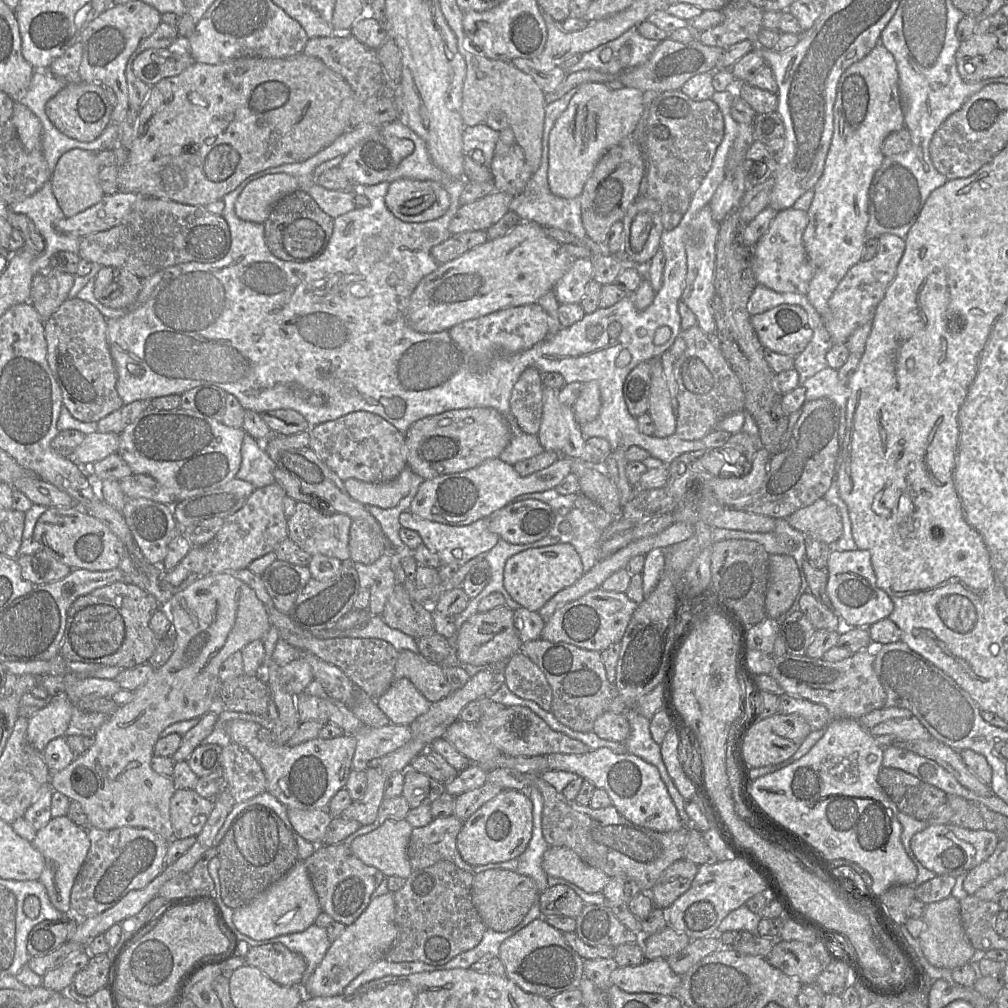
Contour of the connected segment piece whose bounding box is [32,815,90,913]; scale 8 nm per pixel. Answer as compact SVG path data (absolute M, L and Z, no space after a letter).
M67 815L55 817L37 831L32 844L44 857L45 867L38 880L45 886L52 905L63 913L72 913L70 895L90 848L88 831L77 826Z

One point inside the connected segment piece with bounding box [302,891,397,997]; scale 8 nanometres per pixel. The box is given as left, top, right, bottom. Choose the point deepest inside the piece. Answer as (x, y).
(367, 940)

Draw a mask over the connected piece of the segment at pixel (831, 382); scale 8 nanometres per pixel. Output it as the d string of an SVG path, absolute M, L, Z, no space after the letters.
M827 367L808 378L802 386L806 389L805 401L826 397L837 404L841 413L841 423L839 428L841 450L846 429L846 405L850 395L849 387L840 382L838 371L831 367Z

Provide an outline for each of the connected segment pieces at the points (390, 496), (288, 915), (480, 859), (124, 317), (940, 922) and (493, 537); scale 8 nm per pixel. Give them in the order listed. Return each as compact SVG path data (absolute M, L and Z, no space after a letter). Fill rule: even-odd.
M406 466L397 478L386 483L368 483L355 478L344 481L344 487L352 499L365 506L393 508L410 490L413 471Z
M299 861L282 878L271 884L249 904L233 913L235 927L253 940L267 940L277 936L302 932L315 923L322 912L304 861Z
M503 790L482 805L464 823L457 836L457 849L471 866L517 859L532 837L533 805L526 791Z
M730 88L721 92L714 92L711 99L718 105L719 109L722 112L724 118L724 136L716 149L715 156L712 161L712 166L704 179L702 180L699 188L694 193L691 202L689 204L688 210L682 217L680 223L672 230L664 230L662 232L660 238L660 249L663 251L665 256L665 264L663 268L663 278L662 278L662 286L655 293L653 302L643 311L637 310L633 301L633 295L628 294L622 300L614 304L609 308L598 308L591 314L585 314L582 320L574 323L572 326L568 328L562 328L556 335L552 337L547 337L543 341L537 343L532 348L525 350L523 352L519 352L512 355L504 355L498 356L488 360L482 360L475 357L470 351L465 351L462 347L460 347L457 343L455 343L448 331L436 332L436 333L421 333L412 329L407 322L407 309L410 300L410 296L413 293L414 289L420 282L420 280L435 271L439 267L439 263L432 257L431 249L440 244L441 242L448 239L451 234L449 232L449 224L453 216L456 214L458 209L460 208L460 195L465 188L466 180L465 178L453 178L445 173L443 170L438 168L433 164L427 149L426 142L417 135L414 136L414 140L411 140L414 144L414 151L404 158L399 165L391 172L388 176L387 180L382 181L375 185L362 185L362 186L353 186L351 189L354 189L355 194L360 193L365 195L369 200L369 205L362 209L353 209L343 215L340 215L334 219L334 226L332 235L321 253L316 253L312 258L305 262L292 262L292 261L284 261L276 256L274 256L269 248L266 245L264 239L264 224L256 223L251 221L245 221L240 219L235 213L235 201L238 198L239 194L245 188L245 186L262 176L267 174L275 174L275 173L286 173L293 176L299 185L299 189L308 193L309 189L312 185L317 184L317 178L323 174L325 171L338 167L343 159L343 157L353 149L362 139L365 137L372 135L375 132L381 131L381 127L365 124L353 129L348 130L343 135L339 136L333 143L331 143L326 148L319 151L313 157L297 163L289 163L283 164L280 166L276 166L273 168L267 168L262 170L262 173L257 172L255 174L250 175L246 178L239 186L237 186L234 190L226 194L222 200L224 202L224 209L222 216L228 223L228 227L230 230L231 243L227 254L220 260L212 263L200 263L196 261L192 262L184 262L177 265L172 265L166 267L155 274L142 278L142 288L137 296L137 299L133 304L126 307L128 308L128 313L121 314L121 316L116 316L115 319L107 320L107 337L108 343L110 347L110 352L112 358L115 363L116 372L117 372L117 384L116 389L117 392L122 399L124 404L129 404L131 402L137 400L148 400L151 401L154 398L167 396L172 394L181 395L184 392L196 388L198 386L203 385L211 385L217 386L223 389L228 394L234 395L242 405L242 407L246 410L253 410L257 413L262 413L264 411L278 410L278 409L293 409L299 412L304 416L304 418L309 423L309 427L315 427L318 424L336 420L342 416L345 416L349 413L356 411L366 411L377 414L390 422L393 426L395 426L402 434L408 432L410 427L418 420L433 416L436 414L441 414L443 412L454 410L454 409L463 409L463 408L475 408L475 407L486 407L486 408L494 408L496 409L507 421L510 431L511 431L511 439L507 447L502 451L499 458L507 464L514 466L517 462L533 457L537 454L540 454L544 451L543 446L541 445L537 434L531 435L523 432L518 426L514 416L510 411L510 396L512 389L519 379L522 372L528 367L536 367L542 374L547 372L557 372L560 373L566 383L572 382L580 382L585 383L588 381L597 381L599 383L600 393L601 393L601 401L602 406L599 415L592 421L587 422L581 425L581 431L583 436L588 439L591 437L601 437L606 439L609 444L611 451L616 450L617 448L627 449L632 445L639 446L645 450L647 450L651 456L659 458L662 462L668 465L679 455L707 448L702 440L684 440L679 438L677 435L671 435L664 438L659 438L654 435L646 435L642 433L637 424L637 418L632 416L627 408L623 386L624 382L628 376L628 374L641 362L650 361L652 358L660 357L665 351L669 350L673 345L675 340L682 333L681 328L681 318L678 311L678 302L681 299L683 290L686 286L686 273L687 273L687 256L684 245L684 234L688 224L694 215L704 206L709 205L716 189L719 184L723 181L725 177L725 163L726 157L729 149L731 148L737 132L738 132L738 124L733 117L731 116L731 106L733 100L736 96L736 91L734 88ZM400 178L407 178L412 180L431 180L439 183L443 186L443 188L448 192L450 196L450 205L448 210L441 217L426 221L426 222L404 222L398 218L396 218L386 207L385 204L385 196L388 191L389 184L394 180ZM661 326L667 326L671 330L670 338L663 344L657 345L654 343L654 335L656 330ZM628 349L631 353L631 361L628 365L624 367L618 367L616 365L616 358L618 354L623 350Z
M950 895L941 901L927 904L922 920L924 928L918 940L921 950L930 964L937 968L952 970L970 962L976 949L965 935L958 899Z
M407 510L400 514L399 521L402 527L419 533L424 545L439 557L442 565L464 565L478 555L486 554L500 539L497 534L489 530L487 518L481 518L464 526L453 526L423 519Z

